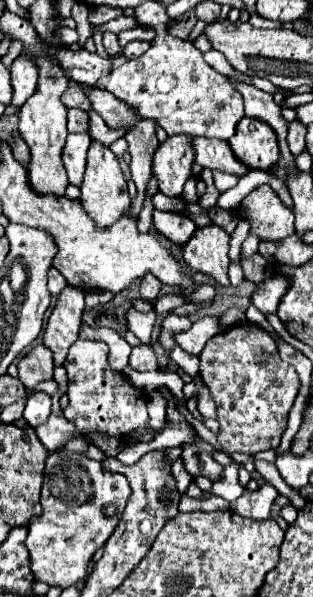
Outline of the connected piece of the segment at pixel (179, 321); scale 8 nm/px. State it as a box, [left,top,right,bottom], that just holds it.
[158,314,192,360]

